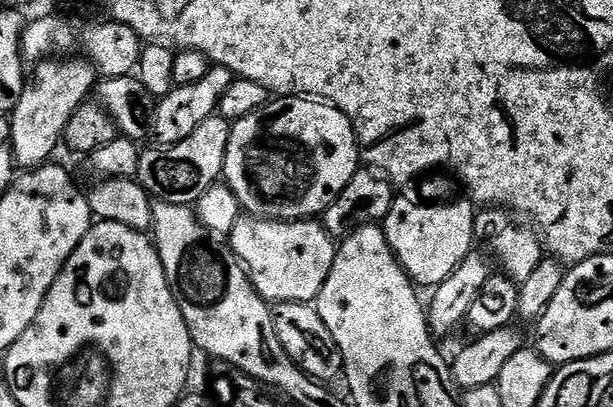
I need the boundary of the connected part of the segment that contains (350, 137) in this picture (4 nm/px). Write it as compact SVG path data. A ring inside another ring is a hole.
M278 97L261 111L233 120L230 128L224 181L247 215L313 220L334 204L359 170L358 137L350 118L333 103L314 97Z

